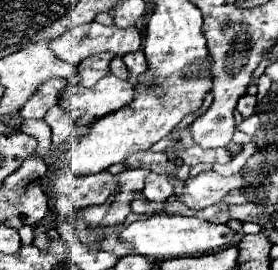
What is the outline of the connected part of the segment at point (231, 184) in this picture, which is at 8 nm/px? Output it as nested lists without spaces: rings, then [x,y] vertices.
[[[212,170],[198,174],[196,178],[190,178],[186,182],[186,188],[182,188],[182,196],[170,196],[170,200],[178,200],[184,206],[192,210],[204,210],[206,206],[212,206],[220,202],[232,188],[244,188],[246,182],[242,174],[236,176],[220,176]]]

